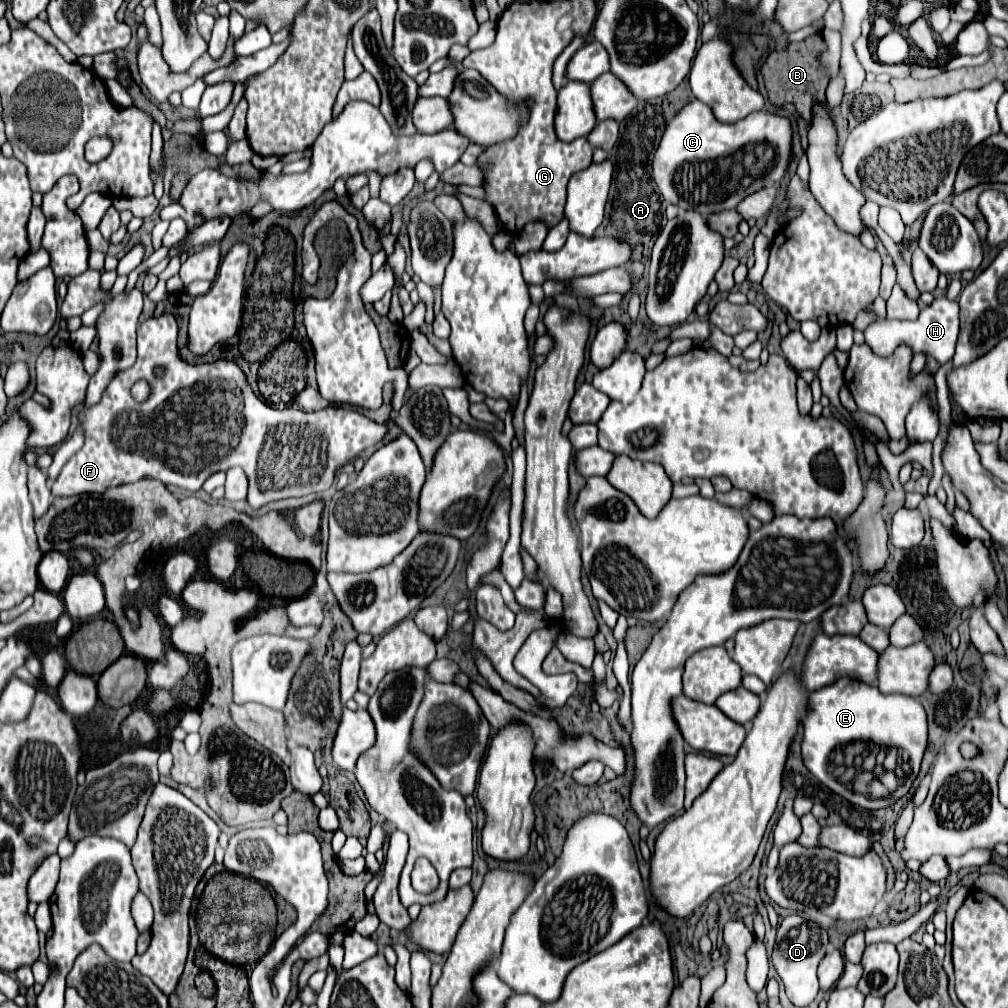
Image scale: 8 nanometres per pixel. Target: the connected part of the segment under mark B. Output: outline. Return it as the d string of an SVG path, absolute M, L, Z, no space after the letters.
M814 35L802 42L793 42L779 53L769 53L761 73L765 77L765 87L769 91L769 101L777 107L785 103L793 103L795 109L809 121L811 119L811 105L813 101L825 101L825 87L830 81L818 60L819 55L826 49L826 43L821 35Z

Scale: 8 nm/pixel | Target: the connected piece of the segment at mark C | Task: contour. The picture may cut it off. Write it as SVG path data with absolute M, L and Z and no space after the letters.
M695 99L687 103L673 121L667 123L661 143L653 159L653 179L659 193L685 211L697 211L701 215L713 215L717 211L737 209L737 205L751 193L775 185L789 171L793 159L793 123L789 117L771 111L753 111L737 123L721 123L715 119L709 105Z

